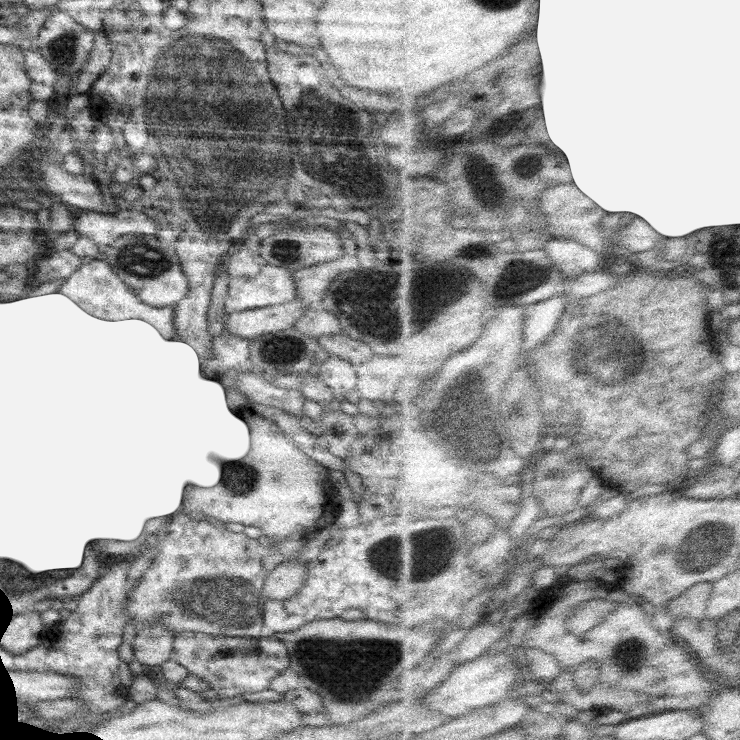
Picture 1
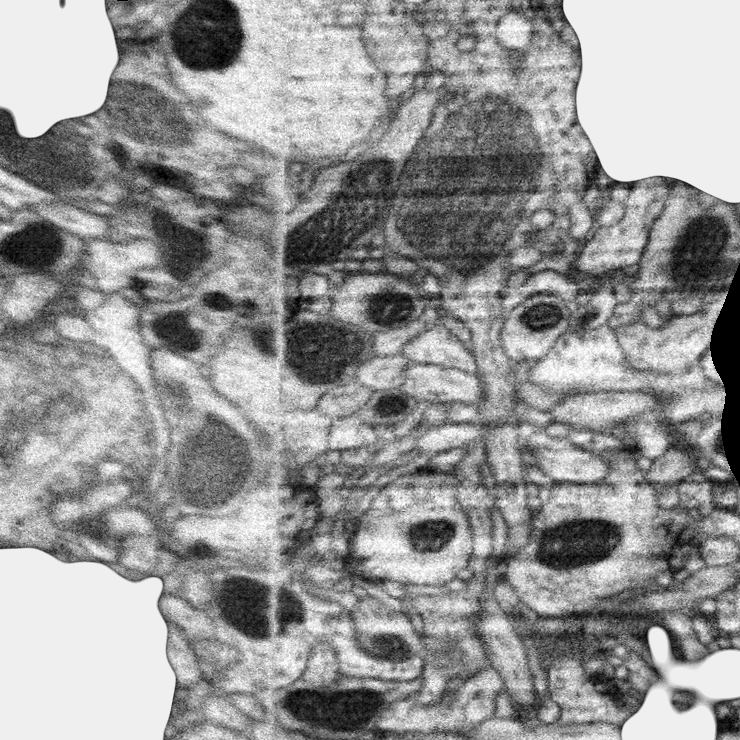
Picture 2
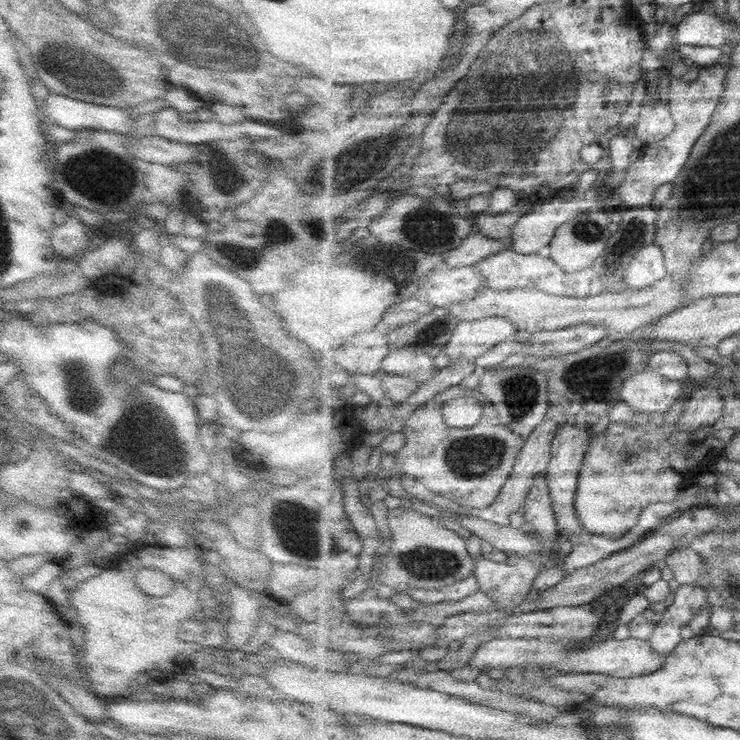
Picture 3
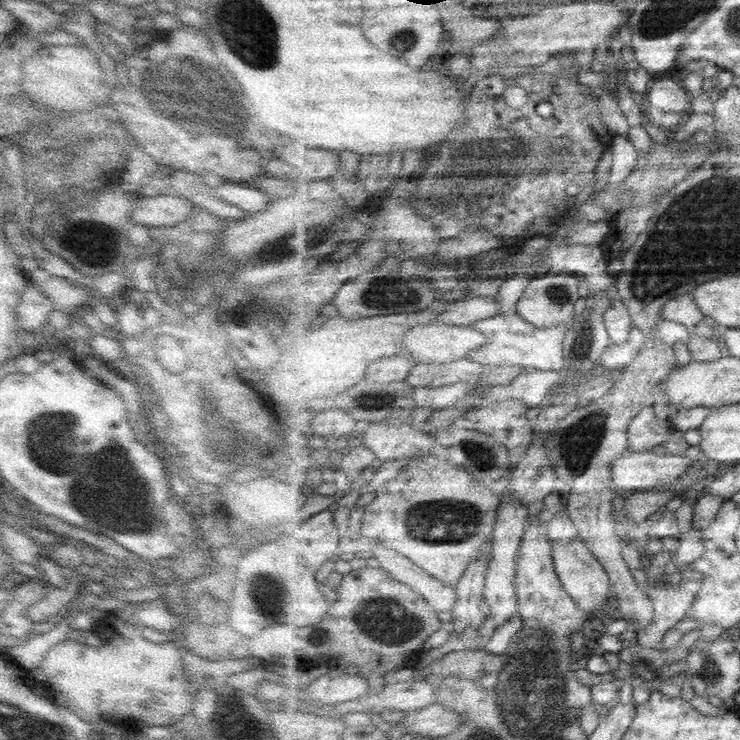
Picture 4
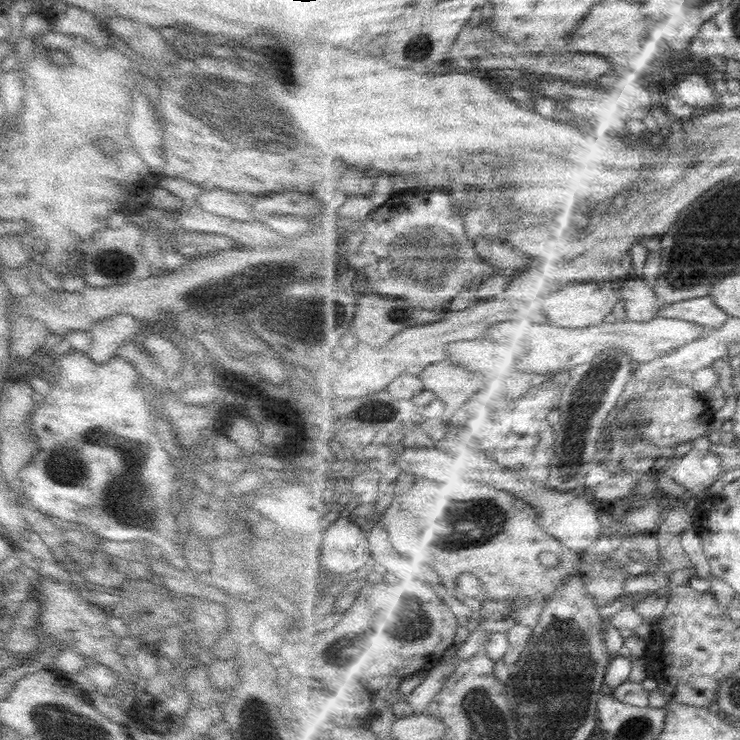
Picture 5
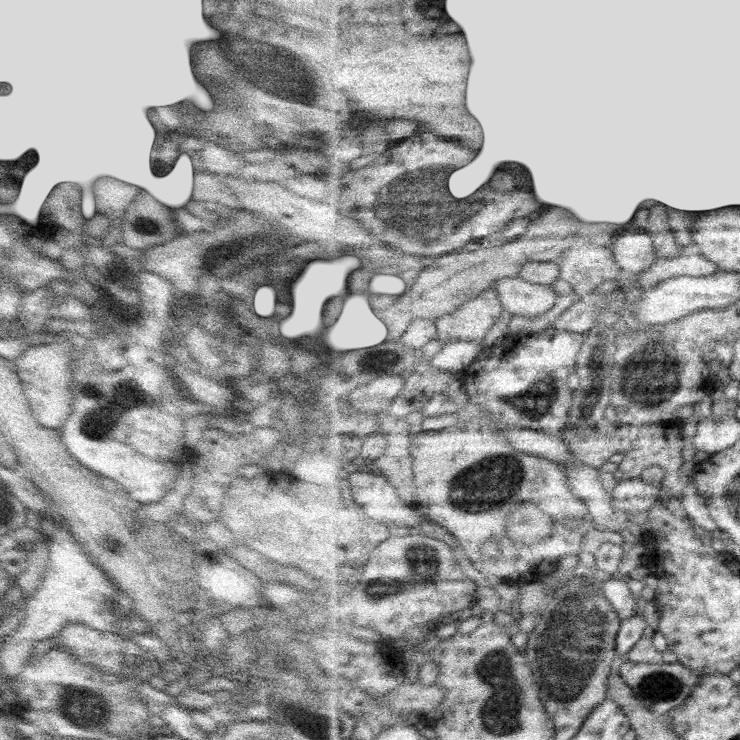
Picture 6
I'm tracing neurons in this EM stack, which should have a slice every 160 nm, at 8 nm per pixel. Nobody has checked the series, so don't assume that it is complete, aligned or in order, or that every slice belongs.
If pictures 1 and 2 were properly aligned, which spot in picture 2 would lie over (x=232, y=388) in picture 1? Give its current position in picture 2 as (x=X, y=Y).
(x=450, y=443)

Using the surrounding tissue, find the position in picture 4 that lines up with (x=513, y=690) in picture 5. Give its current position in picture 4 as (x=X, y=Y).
(x=489, y=688)

